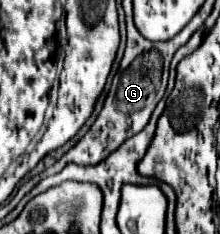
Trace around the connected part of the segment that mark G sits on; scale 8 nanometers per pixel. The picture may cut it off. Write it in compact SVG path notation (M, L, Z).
M186 26L178 36L174 36L172 40L166 42L154 42L152 50L124 50L124 58L120 62L120 70L114 76L112 88L106 96L104 108L100 112L100 116L96 118L96 122L90 126L90 130L82 136L82 140L72 146L54 166L46 168L44 172L40 172L36 178L32 178L30 184L22 186L22 190L18 192L18 198L22 198L34 184L38 184L42 178L58 174L66 164L78 164L78 166L94 166L98 162L102 162L104 158L108 158L124 140L128 140L130 136L138 134L140 130L144 130L144 126L148 124L156 104L160 102L160 98L166 92L166 84L168 84L168 70L170 70L170 60L174 56L174 52L194 34L194 26Z

